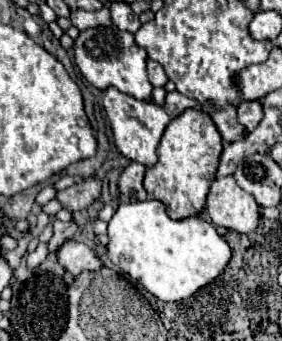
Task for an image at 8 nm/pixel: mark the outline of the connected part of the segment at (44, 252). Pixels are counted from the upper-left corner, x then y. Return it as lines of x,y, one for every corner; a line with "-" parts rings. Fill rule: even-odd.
38,244
38,248
32,252
32,254
28,254
28,258
26,258
26,262
28,262
28,266
30,268
36,268
44,258
48,256
48,244

